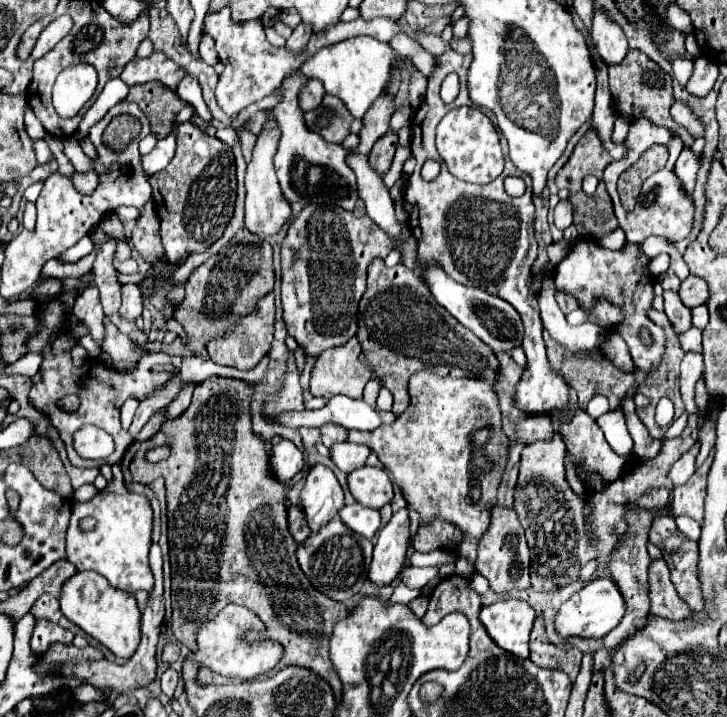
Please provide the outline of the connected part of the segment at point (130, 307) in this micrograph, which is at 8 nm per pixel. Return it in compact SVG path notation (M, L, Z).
M126 283L122 285L122 307L120 307L120 313L134 321L136 317L142 315L142 293L140 293L140 287L134 285L134 283Z

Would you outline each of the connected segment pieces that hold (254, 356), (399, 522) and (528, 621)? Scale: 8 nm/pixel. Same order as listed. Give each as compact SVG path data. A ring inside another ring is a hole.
M268 293L258 301L256 309L250 315L244 315L234 325L234 331L228 331L226 335L212 339L208 343L208 355L218 365L228 365L228 367L236 367L242 371L250 371L270 351L272 335L274 335L274 295Z
M404 507L380 531L378 543L374 545L368 579L376 587L390 585L396 579L406 561L408 543L410 543L410 521L408 521L408 509Z
M498 601L480 611L480 623L498 647L518 657L528 657L528 637L534 623L534 609L526 601Z

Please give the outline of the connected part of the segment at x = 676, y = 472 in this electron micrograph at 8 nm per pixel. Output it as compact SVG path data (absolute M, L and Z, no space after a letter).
M696 441L696 443L690 447L690 451L684 453L684 455L672 465L672 469L670 469L670 479L672 479L674 487L686 483L686 481L692 477L692 473L696 471L696 457L698 457L698 451L700 451L700 443Z

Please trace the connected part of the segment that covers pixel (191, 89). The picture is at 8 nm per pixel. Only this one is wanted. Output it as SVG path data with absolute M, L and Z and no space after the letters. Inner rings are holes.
M186 75L186 77L180 81L180 85L178 85L178 97L180 97L182 101L186 101L186 103L190 103L190 105L194 105L196 115L198 115L202 121L212 123L212 115L210 115L210 111L208 111L208 107L206 107L206 103L204 103L204 99L202 99L200 85L198 85L198 81L196 81L194 77Z

